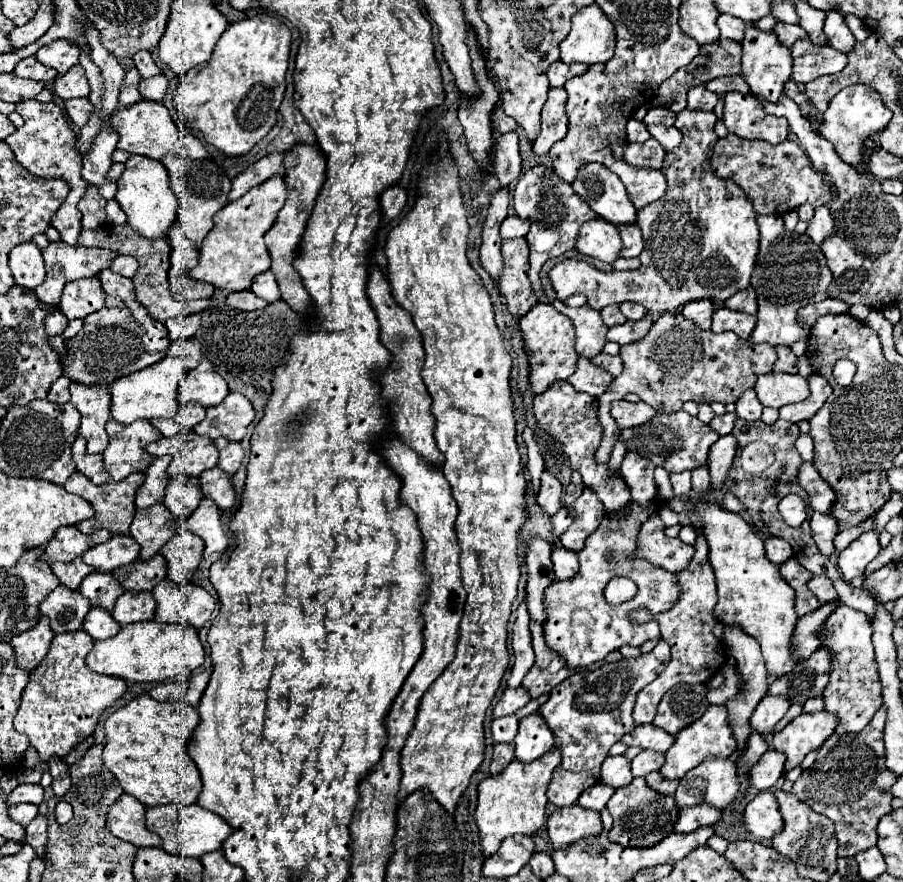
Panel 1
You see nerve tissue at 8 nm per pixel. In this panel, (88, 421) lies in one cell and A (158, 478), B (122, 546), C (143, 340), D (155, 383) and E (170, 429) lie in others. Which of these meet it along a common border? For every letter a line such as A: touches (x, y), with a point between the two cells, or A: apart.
A: apart
B: apart
C: touches (90, 384)
D: touches (109, 401)
E: apart

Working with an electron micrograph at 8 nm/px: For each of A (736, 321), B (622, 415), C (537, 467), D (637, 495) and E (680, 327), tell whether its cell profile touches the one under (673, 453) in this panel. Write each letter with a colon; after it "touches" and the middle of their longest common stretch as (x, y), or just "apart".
A: apart
B: touches (640, 424)
C: apart
D: touches (643, 456)
E: touches (669, 412)

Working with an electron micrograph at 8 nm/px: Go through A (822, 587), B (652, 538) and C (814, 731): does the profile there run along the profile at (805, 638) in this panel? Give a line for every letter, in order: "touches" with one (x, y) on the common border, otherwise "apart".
A: touches (830, 601)
B: apart
C: apart

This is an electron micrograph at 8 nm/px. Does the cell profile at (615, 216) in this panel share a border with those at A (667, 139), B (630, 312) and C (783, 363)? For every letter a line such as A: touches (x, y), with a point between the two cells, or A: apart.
A: apart
B: apart
C: apart

